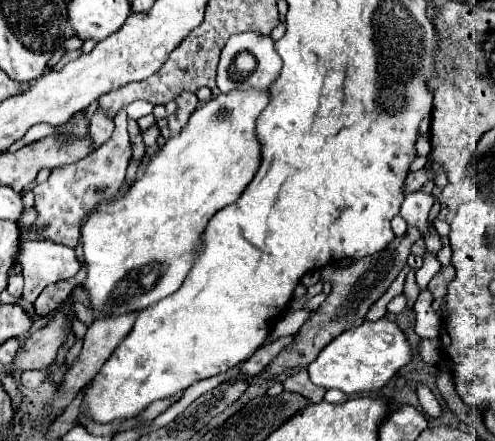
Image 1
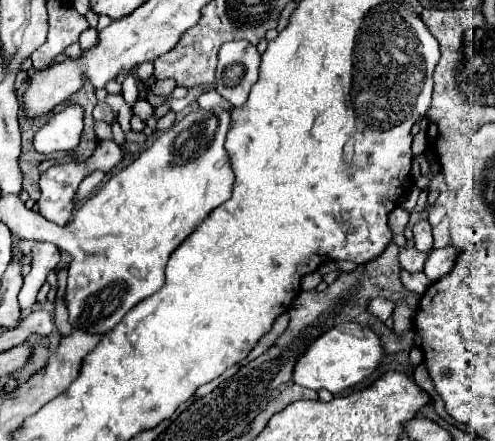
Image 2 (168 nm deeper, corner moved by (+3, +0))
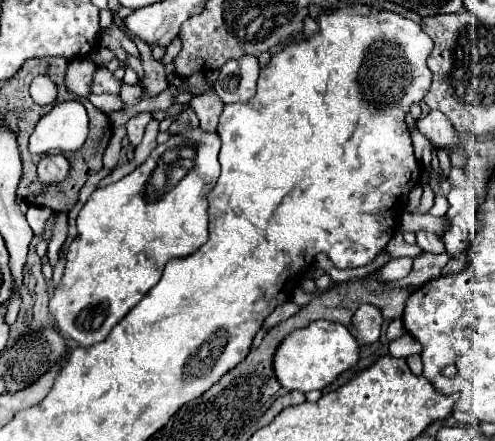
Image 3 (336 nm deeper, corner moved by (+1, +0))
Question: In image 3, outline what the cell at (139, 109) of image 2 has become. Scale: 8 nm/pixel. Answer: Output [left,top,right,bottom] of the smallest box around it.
[120,81,140,105]

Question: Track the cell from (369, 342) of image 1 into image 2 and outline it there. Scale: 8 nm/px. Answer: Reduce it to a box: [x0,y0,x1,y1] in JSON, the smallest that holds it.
[292,323,386,395]

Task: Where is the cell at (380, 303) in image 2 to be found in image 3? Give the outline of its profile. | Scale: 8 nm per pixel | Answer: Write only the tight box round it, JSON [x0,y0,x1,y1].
[348,305,382,345]

